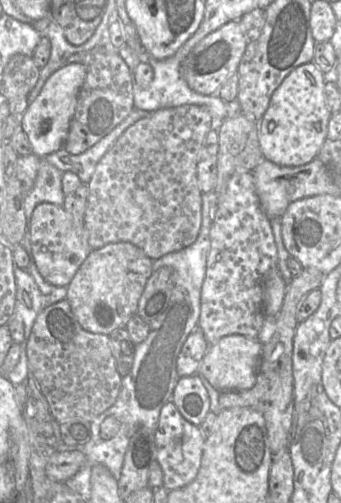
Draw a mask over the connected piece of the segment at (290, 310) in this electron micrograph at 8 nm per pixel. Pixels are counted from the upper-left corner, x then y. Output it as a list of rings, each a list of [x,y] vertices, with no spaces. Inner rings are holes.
[[[309,267],[287,283],[282,307],[276,315],[276,328],[270,340],[262,345],[261,363],[255,385],[244,391],[224,391],[219,397],[222,409],[250,407],[260,411],[266,422],[272,455],[288,449],[295,410],[294,378],[292,368],[293,339],[298,326],[296,312],[307,294],[320,287],[324,274]]]

